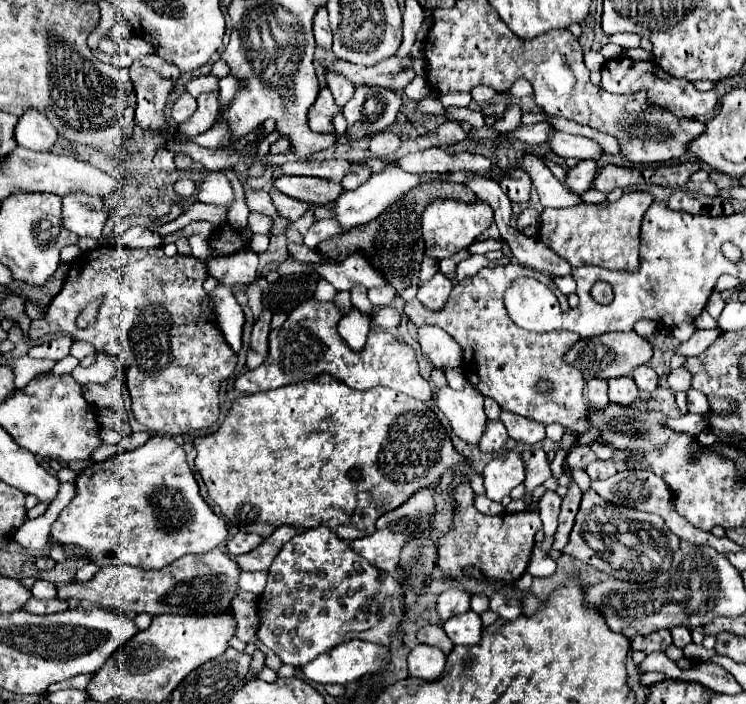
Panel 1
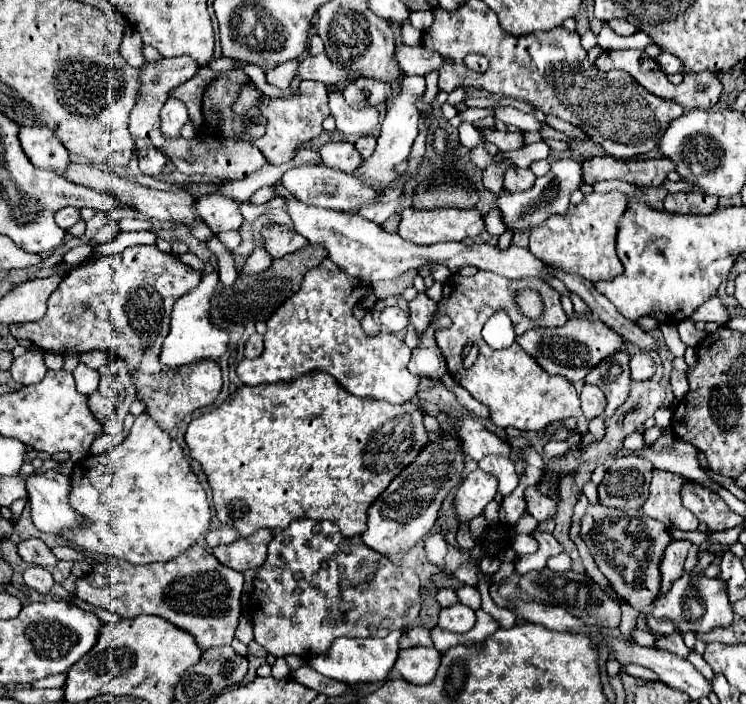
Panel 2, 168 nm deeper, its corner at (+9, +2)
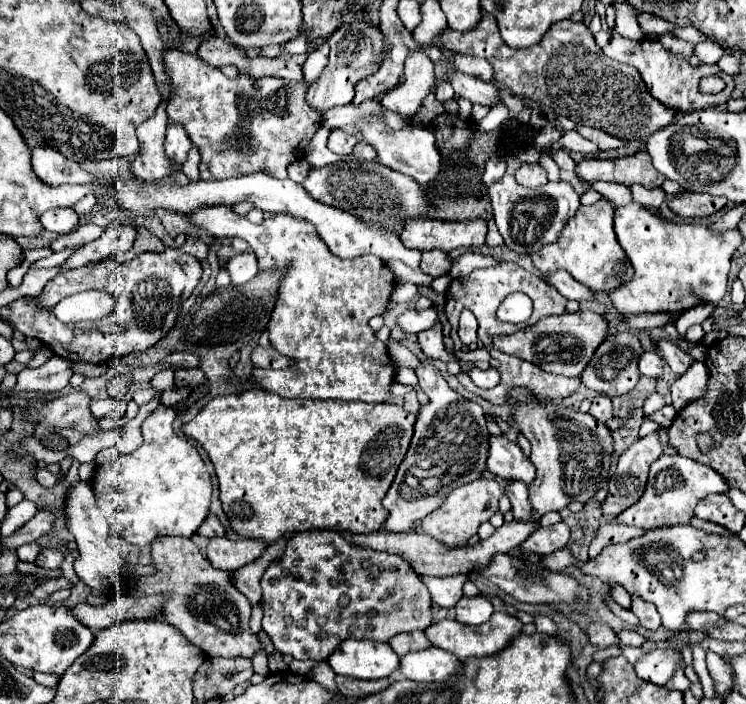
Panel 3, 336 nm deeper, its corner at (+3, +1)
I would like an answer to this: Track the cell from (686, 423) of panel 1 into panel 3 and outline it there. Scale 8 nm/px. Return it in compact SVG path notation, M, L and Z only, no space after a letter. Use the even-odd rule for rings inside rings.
M618 584L612 585L611 588L612 589L610 591L613 599L625 609L630 610L631 596L628 594L628 592Z

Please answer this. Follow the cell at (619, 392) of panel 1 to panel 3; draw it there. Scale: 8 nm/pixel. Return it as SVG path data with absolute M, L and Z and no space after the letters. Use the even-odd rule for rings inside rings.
M630 331L624 333L614 333L608 335L602 345L596 349L596 353L592 355L592 361L588 361L584 373L582 373L582 383L600 393L600 395L608 395L608 397L618 397L624 395L628 391L632 391L640 379L640 371L638 371L638 357L642 355L642 345L638 341L638 337Z

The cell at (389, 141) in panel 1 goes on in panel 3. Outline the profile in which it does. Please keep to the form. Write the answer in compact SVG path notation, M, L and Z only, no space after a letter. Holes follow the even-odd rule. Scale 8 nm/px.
M364 141L362 143L356 143L356 149L352 151L352 155L356 159L370 159L370 161L376 159L376 151L368 143L364 143Z

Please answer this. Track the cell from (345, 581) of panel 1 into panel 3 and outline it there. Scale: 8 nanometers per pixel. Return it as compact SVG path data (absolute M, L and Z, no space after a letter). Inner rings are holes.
M312 531L292 537L284 555L268 565L260 585L264 609L262 629L270 635L280 653L290 653L294 659L326 661L348 637L390 641L402 631L426 629L432 623L430 593L404 559L368 547L354 547L348 537L342 537L336 531Z

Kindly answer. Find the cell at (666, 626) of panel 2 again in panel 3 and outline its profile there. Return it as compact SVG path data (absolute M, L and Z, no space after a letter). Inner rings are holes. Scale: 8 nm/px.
M632 597L632 611L644 629L656 631L660 627L660 613L658 613L656 605L652 605L640 597Z

